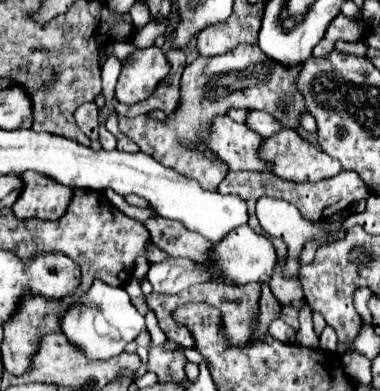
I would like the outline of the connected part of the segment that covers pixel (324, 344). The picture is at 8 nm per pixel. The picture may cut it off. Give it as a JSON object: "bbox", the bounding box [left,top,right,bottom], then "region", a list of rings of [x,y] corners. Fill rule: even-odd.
{"bbox":[320,326,336,352],"region":[[[326,326],[320,334],[320,348],[326,348],[326,352],[336,352],[336,332],[332,326]]]}

